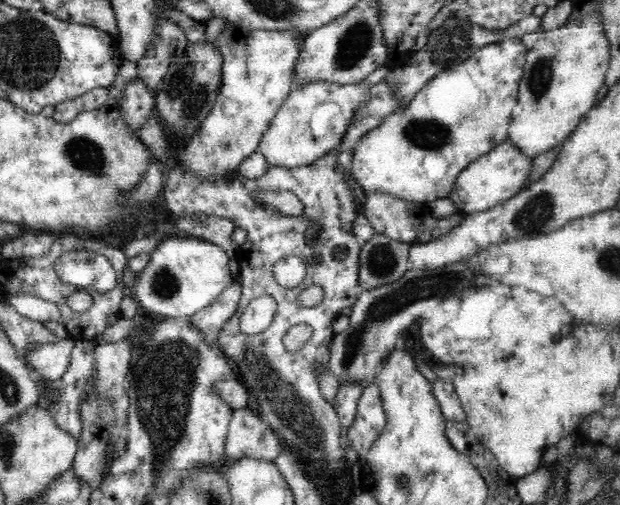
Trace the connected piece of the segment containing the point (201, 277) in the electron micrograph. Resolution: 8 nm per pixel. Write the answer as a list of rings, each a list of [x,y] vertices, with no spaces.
[[[169,237],[160,242],[150,254],[148,265],[135,278],[133,297],[139,310],[149,315],[187,321],[211,303],[235,281],[229,270],[230,258],[219,246],[197,237]]]

